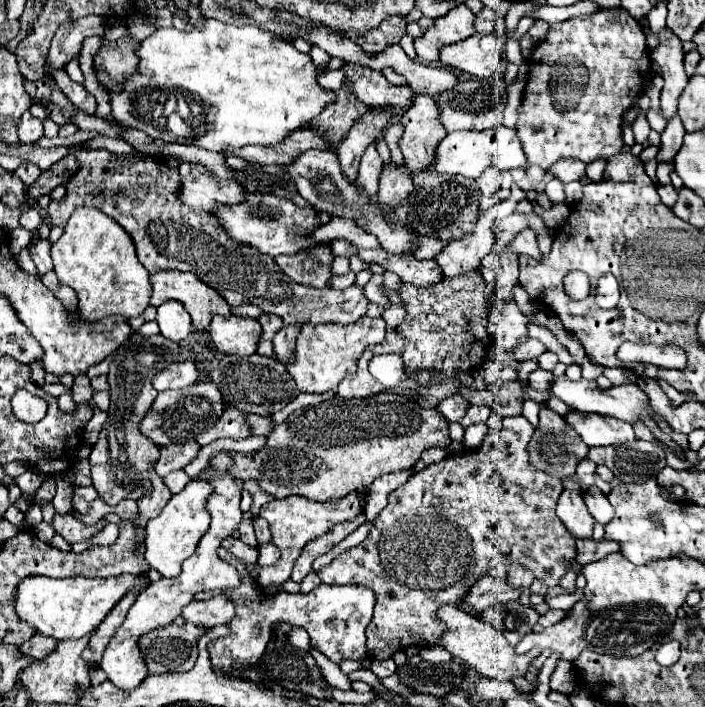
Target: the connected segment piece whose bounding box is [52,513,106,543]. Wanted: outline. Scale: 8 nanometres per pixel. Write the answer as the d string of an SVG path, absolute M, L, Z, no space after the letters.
M56 513L54 519L52 519L52 527L58 535L62 535L68 543L76 543L76 541L82 541L82 539L88 539L88 537L94 537L94 533L102 531L106 525L106 521L98 521L96 525L86 525L82 523L80 519L72 517L70 513Z

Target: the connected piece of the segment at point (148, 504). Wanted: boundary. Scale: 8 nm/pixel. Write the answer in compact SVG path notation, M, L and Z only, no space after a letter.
M152 465L148 471L150 471L150 481L152 481L152 491L138 501L140 517L138 517L136 523L142 525L142 527L146 527L146 521L148 521L150 517L156 517L156 515L164 509L166 501L170 501L170 497L172 497L170 489L166 489L164 479L156 473L154 465Z

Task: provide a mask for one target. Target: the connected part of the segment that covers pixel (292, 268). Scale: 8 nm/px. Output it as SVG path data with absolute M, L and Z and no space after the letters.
M314 245L294 255L278 255L278 267L292 279L304 285L326 287L332 279L334 253L328 245Z

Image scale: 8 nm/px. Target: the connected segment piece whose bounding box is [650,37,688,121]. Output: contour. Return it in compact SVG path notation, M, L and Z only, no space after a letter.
M672 37L666 43L660 43L654 51L652 51L652 63L656 63L662 69L662 77L664 77L664 89L660 95L660 111L664 115L666 121L670 121L676 111L678 111L678 99L684 91L684 87L688 85L688 75L684 71L682 59L684 59L684 51L682 51L682 43L678 37Z

